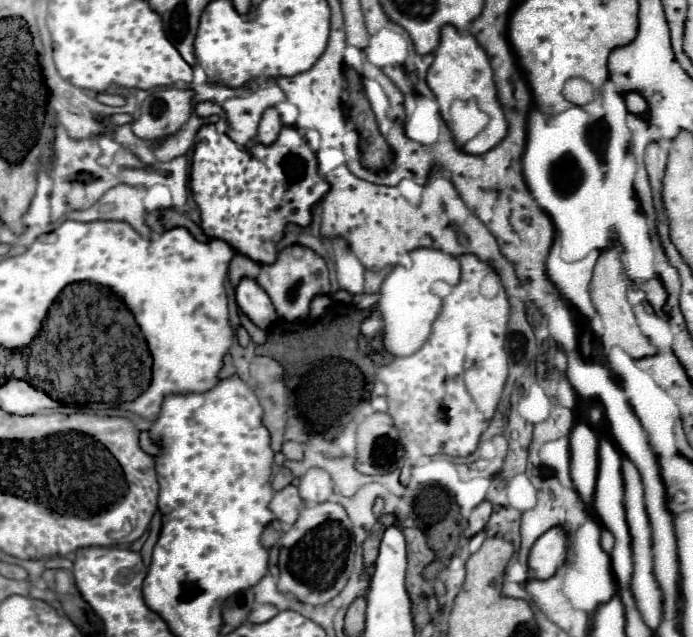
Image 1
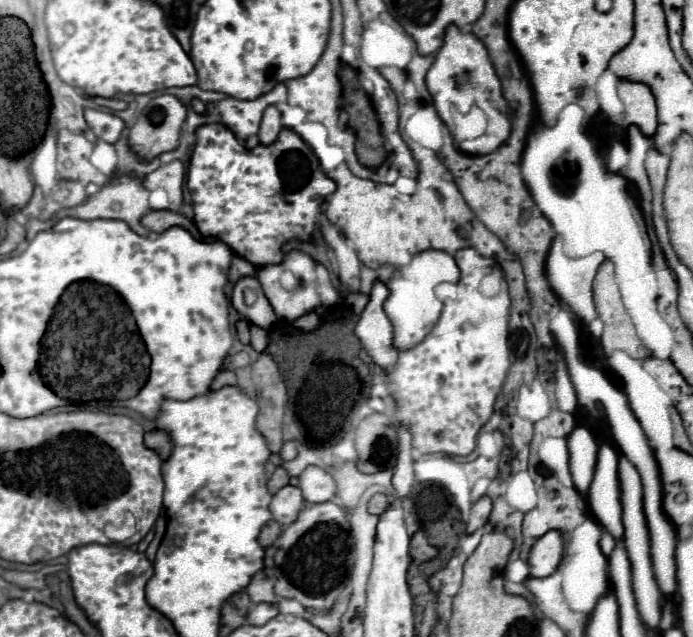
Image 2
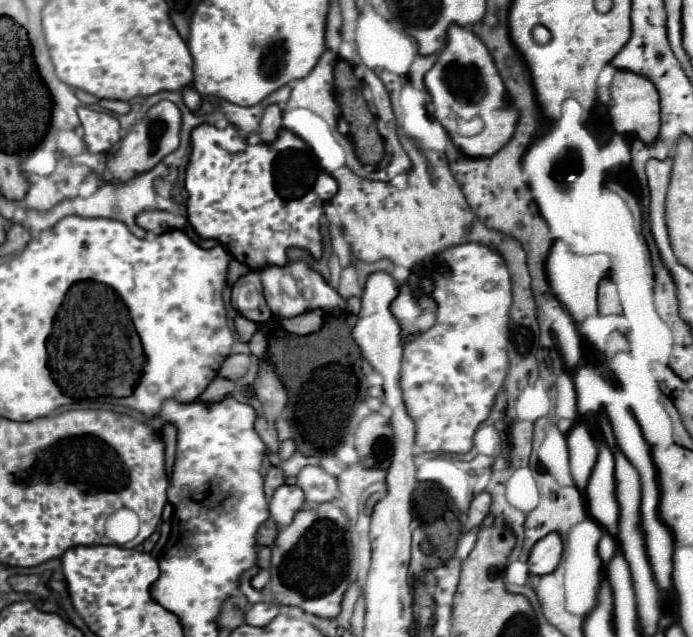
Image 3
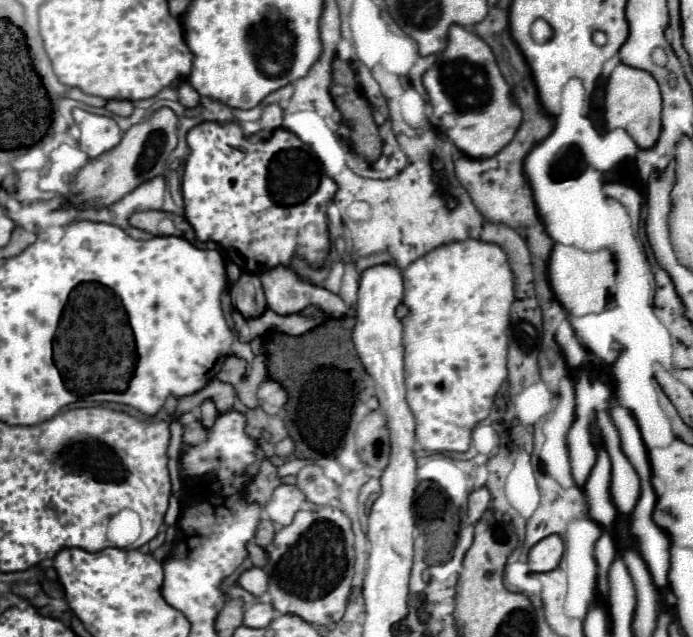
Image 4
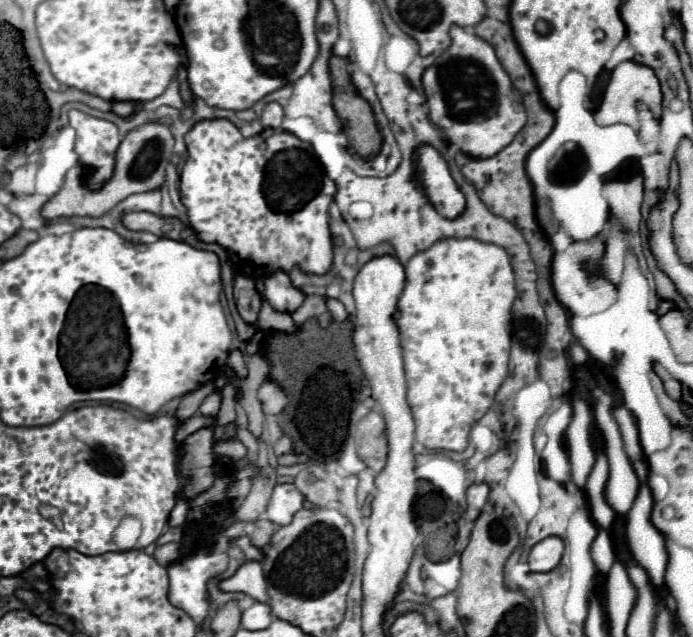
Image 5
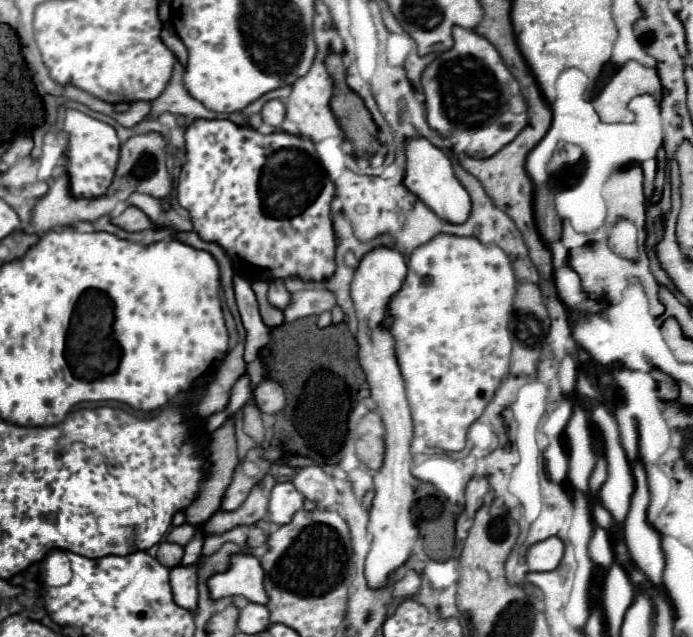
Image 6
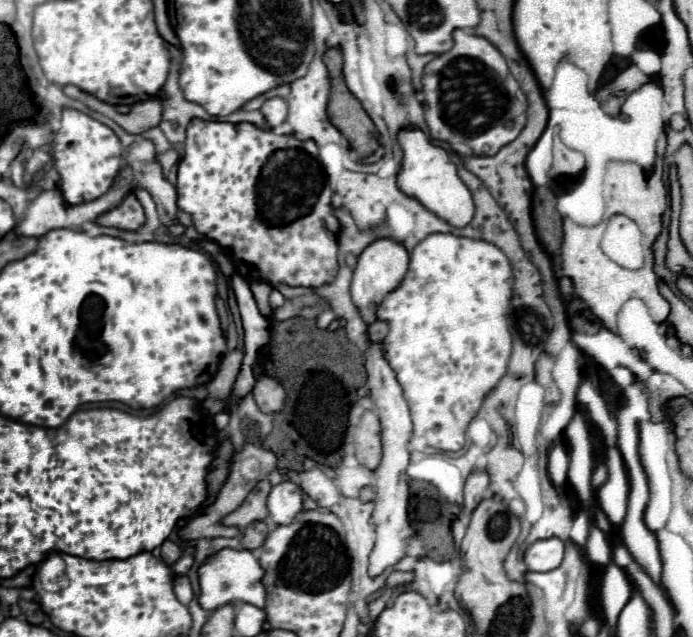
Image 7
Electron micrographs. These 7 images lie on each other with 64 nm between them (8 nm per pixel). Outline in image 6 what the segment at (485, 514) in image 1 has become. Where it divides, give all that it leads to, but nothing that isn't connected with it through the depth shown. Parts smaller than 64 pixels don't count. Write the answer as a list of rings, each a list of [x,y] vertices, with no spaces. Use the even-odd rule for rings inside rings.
[[[474,478],[466,486],[466,514],[474,518],[476,510],[484,504],[484,496],[488,494],[488,480],[486,478]]]

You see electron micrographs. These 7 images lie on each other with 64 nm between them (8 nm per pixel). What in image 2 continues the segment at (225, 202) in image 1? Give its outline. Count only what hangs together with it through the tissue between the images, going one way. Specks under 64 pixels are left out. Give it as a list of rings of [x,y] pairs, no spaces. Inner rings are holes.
[[[204,124],[196,130],[196,144],[188,168],[188,190],[194,202],[194,222],[202,236],[226,242],[234,254],[246,258],[254,266],[268,266],[282,262],[280,246],[284,242],[292,238],[310,240],[320,206],[324,198],[336,190],[336,184],[322,174],[312,148],[290,128],[282,128],[278,140],[270,146],[258,144],[254,148],[244,148],[222,124]]]

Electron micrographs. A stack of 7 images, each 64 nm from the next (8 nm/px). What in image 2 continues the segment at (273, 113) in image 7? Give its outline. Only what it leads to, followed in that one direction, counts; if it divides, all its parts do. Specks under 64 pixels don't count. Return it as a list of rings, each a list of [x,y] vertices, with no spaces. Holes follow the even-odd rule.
[[[268,106],[264,110],[264,118],[260,122],[260,130],[258,130],[258,138],[262,144],[272,144],[278,134],[282,130],[282,118],[280,112],[276,110],[276,106]]]

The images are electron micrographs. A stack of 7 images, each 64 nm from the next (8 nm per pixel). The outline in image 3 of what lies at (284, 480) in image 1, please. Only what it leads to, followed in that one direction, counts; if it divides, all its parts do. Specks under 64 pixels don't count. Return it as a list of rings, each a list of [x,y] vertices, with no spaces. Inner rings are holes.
[[[272,466],[272,468],[268,470],[268,474],[266,474],[266,480],[264,480],[264,492],[266,492],[266,496],[270,498],[270,496],[274,494],[274,490],[276,490],[278,486],[282,486],[282,484],[284,484],[284,472],[282,472],[280,468]]]

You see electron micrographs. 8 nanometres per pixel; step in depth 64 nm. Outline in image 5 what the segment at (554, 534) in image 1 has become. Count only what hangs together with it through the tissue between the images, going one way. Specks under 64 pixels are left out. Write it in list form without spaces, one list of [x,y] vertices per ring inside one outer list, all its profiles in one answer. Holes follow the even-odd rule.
[[[548,536],[548,540],[540,540],[540,544],[530,550],[528,566],[532,572],[550,572],[558,566],[562,554],[564,542],[558,536]]]

